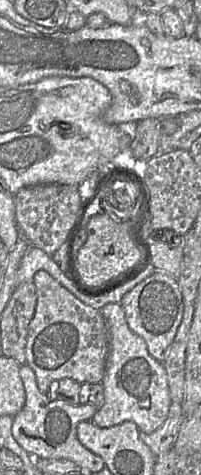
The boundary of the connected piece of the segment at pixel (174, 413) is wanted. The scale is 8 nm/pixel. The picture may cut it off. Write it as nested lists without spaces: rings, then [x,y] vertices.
[[[171,402],[168,416],[161,427],[153,433],[147,434],[140,431],[140,439],[150,448],[157,457],[171,449],[180,426],[183,422],[181,403]]]

